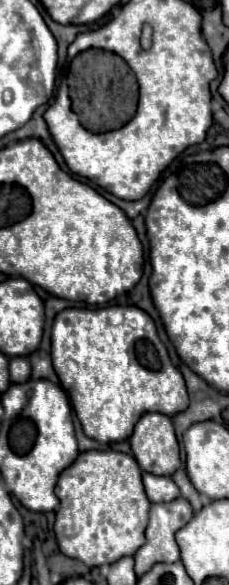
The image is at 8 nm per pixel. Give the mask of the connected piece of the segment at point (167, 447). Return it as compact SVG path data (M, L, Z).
M147 413L135 425L129 439L139 467L153 475L173 475L179 465L179 443L171 417L163 413Z

